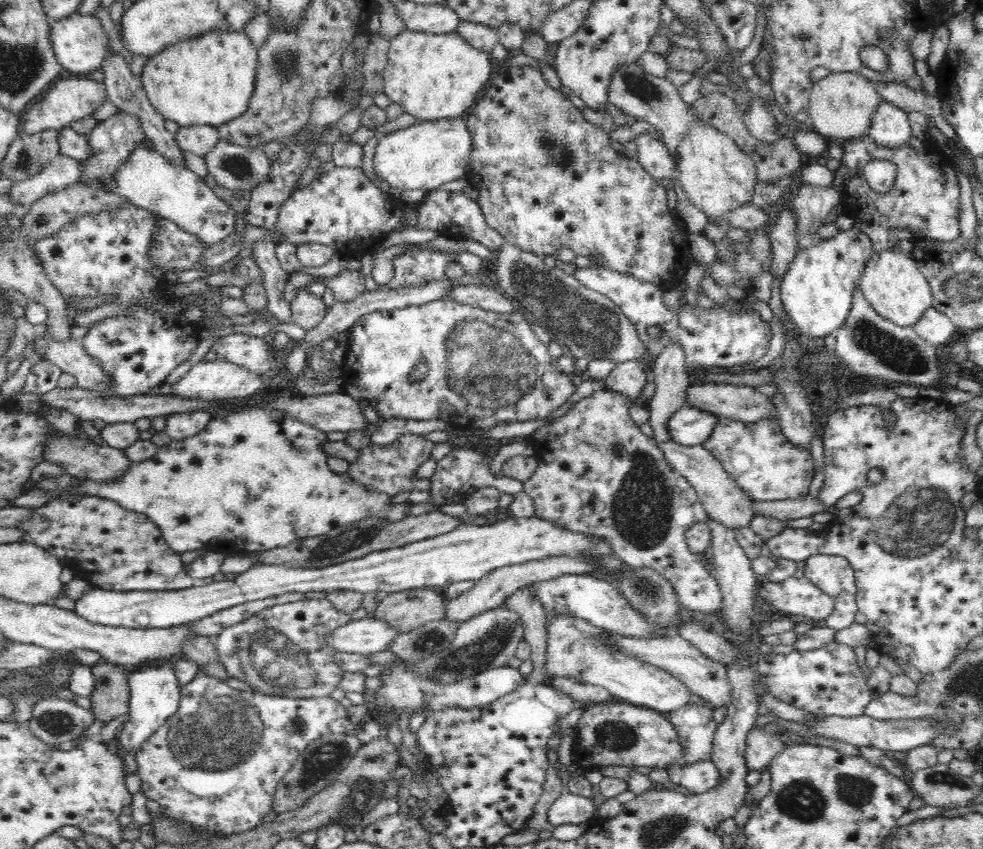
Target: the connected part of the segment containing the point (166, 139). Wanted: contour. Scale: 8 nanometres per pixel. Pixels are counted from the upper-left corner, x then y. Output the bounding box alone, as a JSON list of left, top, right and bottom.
[100,48,184,167]

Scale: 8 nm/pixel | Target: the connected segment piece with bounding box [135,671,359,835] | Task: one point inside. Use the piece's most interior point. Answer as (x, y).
(262, 735)

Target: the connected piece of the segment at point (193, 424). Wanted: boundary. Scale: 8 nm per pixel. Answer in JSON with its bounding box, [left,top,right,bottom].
[164,411,213,440]

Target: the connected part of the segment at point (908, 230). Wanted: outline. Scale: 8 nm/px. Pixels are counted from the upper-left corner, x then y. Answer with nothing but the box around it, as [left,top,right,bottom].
[840,135,962,252]

